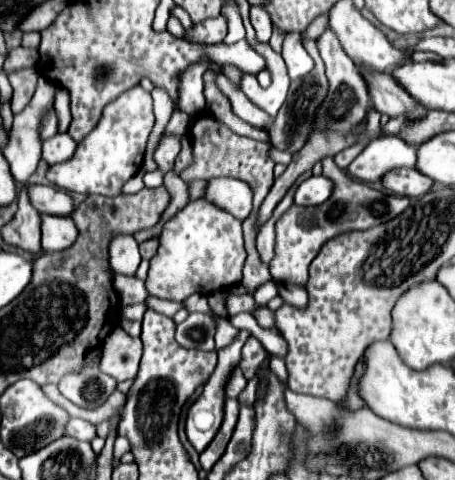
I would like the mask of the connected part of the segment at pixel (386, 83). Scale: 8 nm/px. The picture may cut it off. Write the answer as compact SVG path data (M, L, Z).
M365 73L367 89L371 89L371 101L379 113L389 117L397 117L407 113L407 119L419 119L427 113L427 109L417 103L395 79L391 73Z

